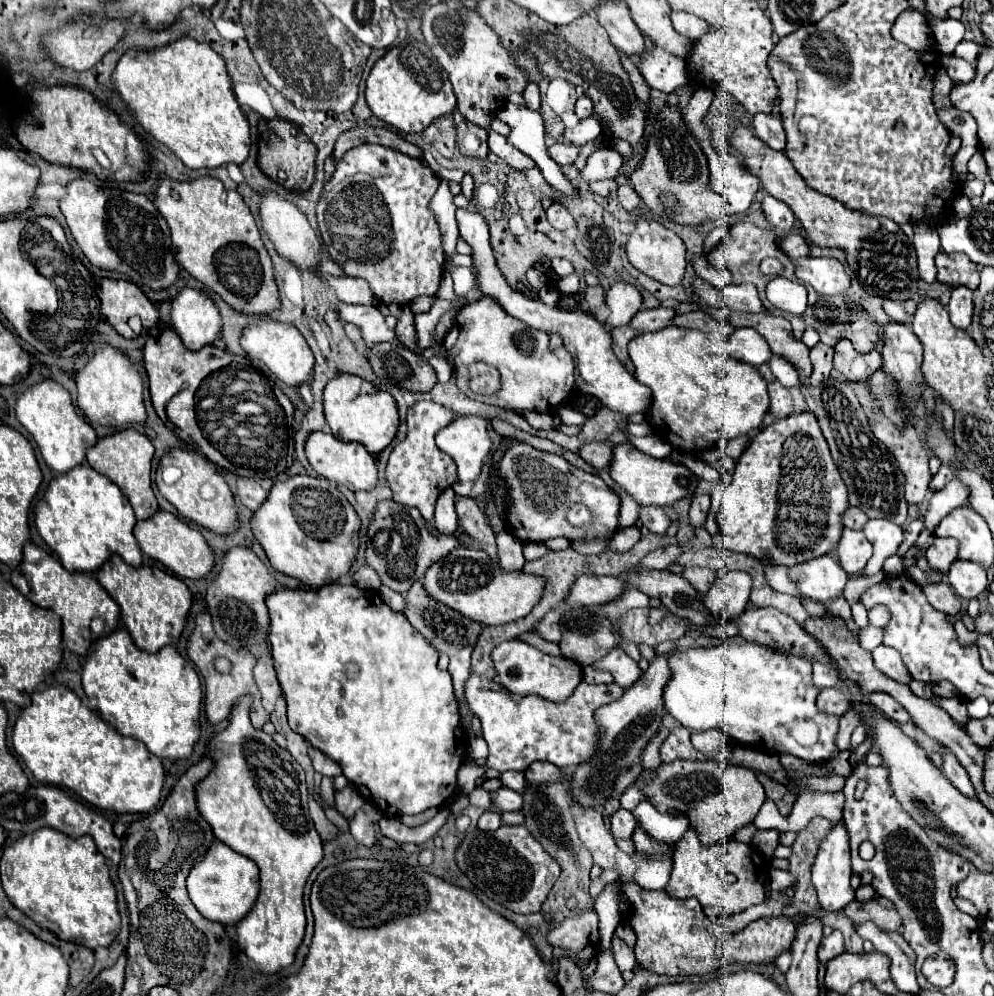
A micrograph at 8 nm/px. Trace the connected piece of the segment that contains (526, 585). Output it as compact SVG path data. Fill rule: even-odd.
M459 546L449 556L429 566L423 578L423 588L429 598L439 604L447 604L447 608L457 610L469 620L479 622L481 626L497 626L523 618L531 612L541 598L543 578L527 576L523 572L503 572L497 560L491 560L483 550Z

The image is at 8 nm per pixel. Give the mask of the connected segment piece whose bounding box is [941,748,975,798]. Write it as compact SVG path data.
M945 748L943 752L943 766L941 766L941 772L951 780L951 784L965 796L969 798L975 798L975 790L971 786L971 780L965 772L965 768L959 764L959 760L955 758L955 754L951 754L951 750Z

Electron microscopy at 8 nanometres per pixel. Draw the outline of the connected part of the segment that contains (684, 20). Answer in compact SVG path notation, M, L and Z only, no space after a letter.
M671 12L671 22L673 22L673 28L687 36L689 40L695 40L699 38L703 32L709 30L707 22L695 14L687 14L687 12Z

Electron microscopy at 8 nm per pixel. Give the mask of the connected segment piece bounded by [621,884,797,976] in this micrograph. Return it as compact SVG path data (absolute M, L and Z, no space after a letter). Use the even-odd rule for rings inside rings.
M623 884L621 912L637 934L637 964L649 972L665 976L703 976L717 972L723 964L769 964L783 952L789 952L797 926L785 916L761 918L735 934L727 934L717 922L711 922L697 900L671 900L667 892L631 888Z

